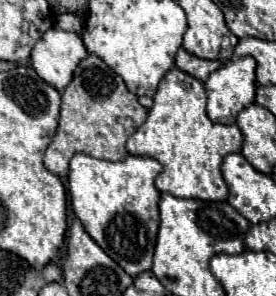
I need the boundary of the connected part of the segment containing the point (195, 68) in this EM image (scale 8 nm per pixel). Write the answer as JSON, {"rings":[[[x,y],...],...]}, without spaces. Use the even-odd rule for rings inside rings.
{"rings":[[[178,49],[176,53],[176,67],[200,81],[206,81],[208,75],[212,71],[216,71],[220,65],[224,65],[222,61],[208,61],[208,59],[200,59],[200,57],[194,57],[190,53],[186,53],[184,49]]]}

